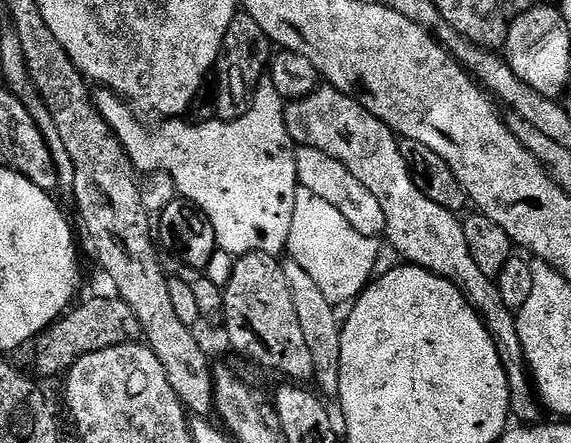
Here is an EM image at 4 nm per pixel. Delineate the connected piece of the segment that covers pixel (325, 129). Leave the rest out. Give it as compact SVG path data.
M319 89L290 101L285 107L287 132L294 143L313 146L319 152L327 152L327 156L343 163L351 176L355 176L355 180L359 180L359 184L366 186L379 200L385 217L384 237L389 238L390 244L405 257L402 259L406 263L438 274L440 278L446 278L461 289L462 296L481 315L481 321L488 328L499 352L499 360L503 364L509 385L509 408L512 417L522 418L522 423L525 424L536 423L543 410L531 385L514 311L503 304L503 296L499 296L496 281L483 276L479 264L475 264L475 259L471 257L462 219L457 219L460 217L454 211L439 208L439 204L427 200L427 196L423 196L423 192L415 188L401 155L398 135L393 133L386 122L380 122L360 105L357 99L350 98L339 90Z

